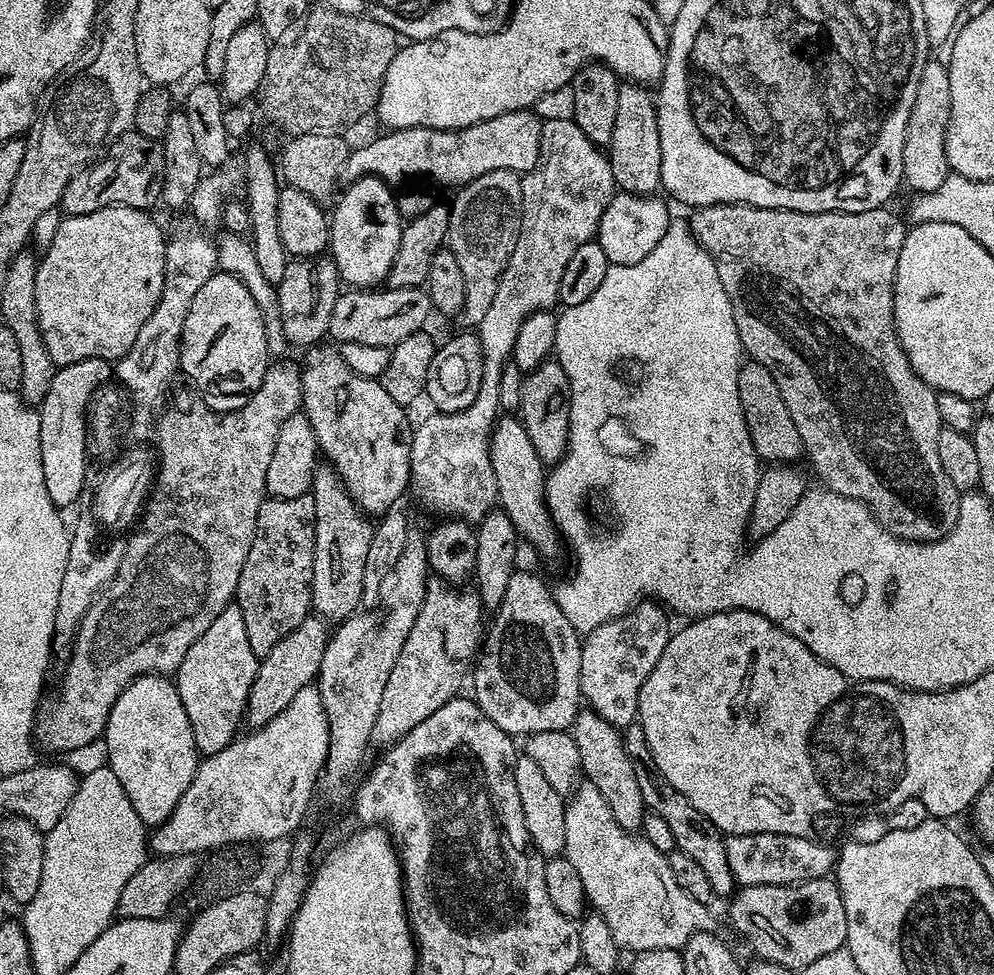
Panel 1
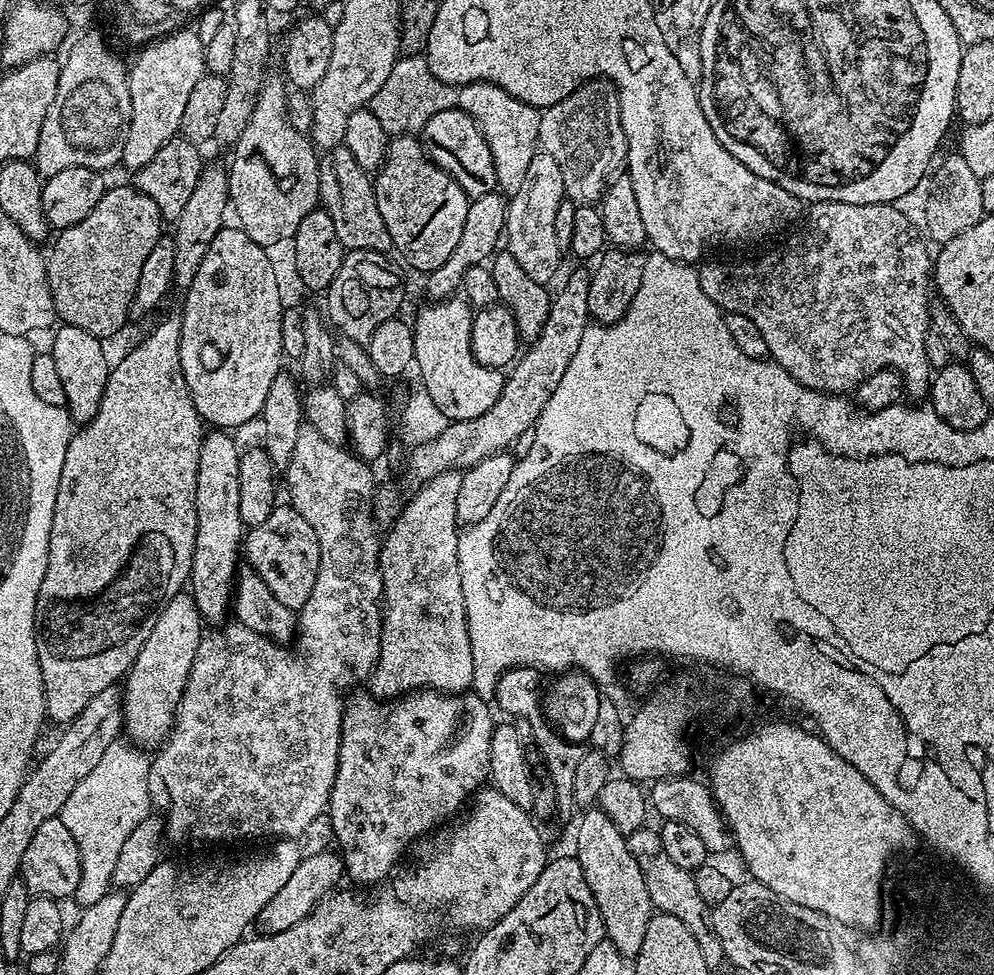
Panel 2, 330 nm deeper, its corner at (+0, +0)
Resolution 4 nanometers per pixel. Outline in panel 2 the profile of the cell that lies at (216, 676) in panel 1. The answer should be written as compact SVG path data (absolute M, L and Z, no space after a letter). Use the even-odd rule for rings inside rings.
M212 430L204 445L201 462L198 464L198 482L196 483L196 541L190 577L190 595L194 598L201 617L212 626L219 625L225 615L229 615L234 595L234 585L238 575L238 565L242 560L242 545L246 529L242 514L238 514L238 462L241 449L235 444L233 433L228 430Z

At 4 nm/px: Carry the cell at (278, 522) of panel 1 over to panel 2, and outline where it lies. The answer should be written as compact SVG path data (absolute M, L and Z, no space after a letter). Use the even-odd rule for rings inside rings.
M278 506L262 522L262 526L247 529L242 545L242 556L247 567L253 568L266 582L266 587L274 593L274 598L282 602L282 606L293 610L303 608L310 598L310 590L314 590L314 582L318 578L320 551L318 538L314 538L314 530L302 514L291 506Z

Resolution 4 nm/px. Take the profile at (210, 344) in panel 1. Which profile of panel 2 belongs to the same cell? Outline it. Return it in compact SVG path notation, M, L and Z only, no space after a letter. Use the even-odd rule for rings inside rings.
M225 226L210 242L194 282L186 290L180 339L182 374L190 390L194 406L211 427L216 430L235 430L251 424L261 415L263 402L275 376L282 371L280 359L285 359L282 318L285 301L280 301L280 284L272 269L269 253L258 242L250 239L238 226Z

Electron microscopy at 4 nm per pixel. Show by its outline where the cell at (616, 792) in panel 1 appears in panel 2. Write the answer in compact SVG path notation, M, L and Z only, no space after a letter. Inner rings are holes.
M655 827L639 828L627 833L627 837L630 854L634 854L634 862L638 862L642 870L642 878L646 882L646 890L650 894L653 909L678 918L678 922L686 922L686 930L690 930L690 934L700 932L700 936L704 936L704 932L708 932L708 928L704 928L704 911L709 906L706 902L702 902L698 889L694 887L692 873L682 870L682 866L677 866L671 860L670 854L666 854L660 841L660 833Z

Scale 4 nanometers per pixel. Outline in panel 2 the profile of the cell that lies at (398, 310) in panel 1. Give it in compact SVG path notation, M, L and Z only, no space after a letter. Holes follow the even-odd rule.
M499 191L490 194L482 194L475 197L469 203L466 210L466 226L462 226L462 238L458 246L454 246L454 254L446 258L446 262L441 268L435 268L433 272L427 273L428 280L428 297L429 301L446 300L455 297L460 292L460 283L466 270L470 266L478 266L485 262L491 261L498 245L501 243L502 233L505 231L508 222L509 201Z

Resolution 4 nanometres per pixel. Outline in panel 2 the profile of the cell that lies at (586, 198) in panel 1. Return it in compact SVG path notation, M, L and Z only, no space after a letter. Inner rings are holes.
M537 150L534 158L530 158L530 170L526 170L526 182L522 182L517 199L520 201L508 210L506 248L514 254L514 258L518 258L518 266L522 266L522 270L526 270L534 282L545 286L551 285L551 280L560 268L562 249L558 246L554 220L558 206L565 198L562 170L558 162L554 162L548 152Z

